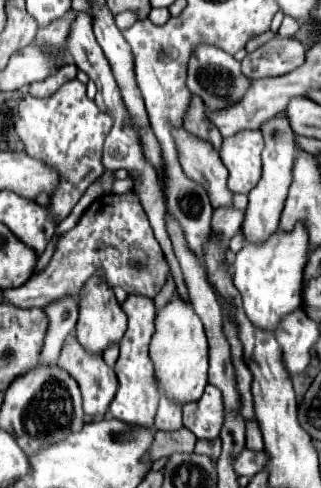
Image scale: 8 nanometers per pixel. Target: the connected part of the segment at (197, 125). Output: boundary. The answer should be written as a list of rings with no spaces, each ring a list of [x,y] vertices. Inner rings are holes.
[[[191,95],[189,107],[187,107],[187,111],[185,111],[183,127],[185,127],[189,133],[193,133],[193,135],[197,135],[197,137],[201,137],[201,139],[205,139],[205,141],[209,141],[215,149],[221,147],[223,137],[221,137],[221,133],[217,131],[217,127],[209,121],[209,117],[207,117],[207,107],[205,107],[205,103],[201,101],[201,97]]]

